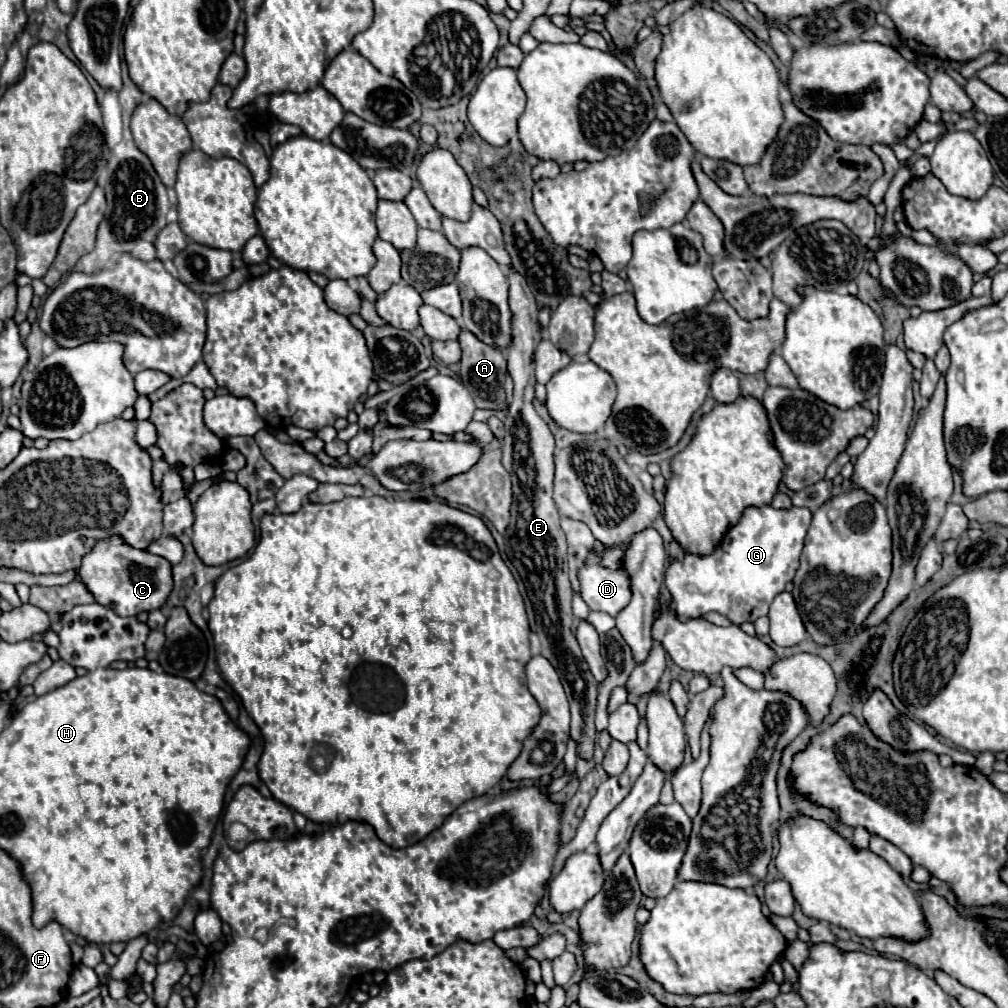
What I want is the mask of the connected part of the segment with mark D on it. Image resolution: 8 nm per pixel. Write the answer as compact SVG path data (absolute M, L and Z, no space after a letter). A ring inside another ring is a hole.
M616 543L616 545L604 545L602 549L600 547L590 549L584 565L578 569L578 581L580 581L580 597L590 607L590 611L604 611L604 613L616 617L630 603L632 591L630 591L630 577L628 577L626 565L624 565L624 557L620 559L618 569L610 569L610 567L602 565L602 553L612 547L618 547L622 551L622 555L628 551L628 543Z

